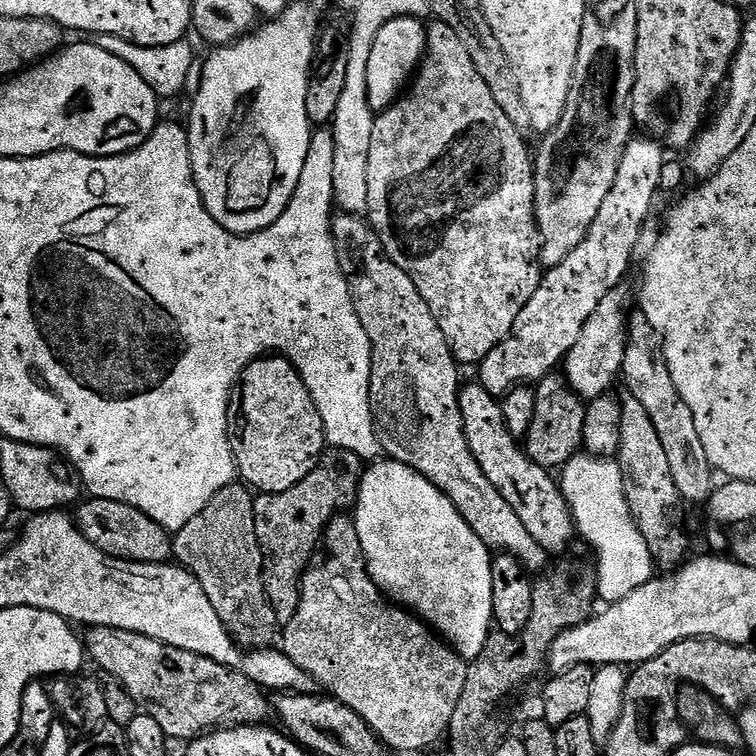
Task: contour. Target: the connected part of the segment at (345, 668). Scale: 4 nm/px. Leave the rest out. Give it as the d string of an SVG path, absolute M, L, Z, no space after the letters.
M341 514L334 517L328 523L328 529L324 532L322 544L325 549L328 547L328 552L332 556L326 557L320 565L317 563L315 566L309 567L308 571L305 572L304 579L300 582L298 610L294 614L294 618L290 618L290 622L283 625L282 628L283 652L290 658L290 662L294 662L294 666L306 670L306 674L313 676L316 679L317 685L327 695L338 702L342 702L350 710L354 710L354 714L358 714L358 718L366 721L372 733L380 739L380 743L385 749L393 748L396 752L424 752L427 748L434 747L440 739L442 741L445 739L450 722L454 718L454 710L462 698L462 686L466 686L469 661L463 660L419 616L409 612L407 608L400 607L395 602L390 602L388 597L380 591L380 588L372 581L372 576L368 572L368 559L364 556L362 542L358 538L356 521L351 515Z

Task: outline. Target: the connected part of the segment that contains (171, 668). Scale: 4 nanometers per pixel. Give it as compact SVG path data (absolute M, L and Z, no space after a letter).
M88 628L86 634L86 652L91 663L93 660L102 671L108 672L104 674L118 681L132 695L137 709L142 710L143 715L154 718L158 726L162 726L169 741L191 742L221 728L260 726L267 721L264 719L270 716L270 700L267 700L269 697L265 689L259 688L254 681L234 668L227 668L225 664L199 656L190 650L178 650L178 646L163 644L154 638L146 638L146 634L130 630Z

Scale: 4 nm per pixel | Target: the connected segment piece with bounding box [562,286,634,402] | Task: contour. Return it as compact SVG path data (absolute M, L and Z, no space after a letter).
M628 286L610 290L602 302L598 302L594 314L582 326L582 334L578 334L578 342L568 351L562 361L563 375L568 377L568 386L575 390L580 399L587 402L605 395L612 383L621 379L626 358L626 342L628 341L628 318L634 304L634 292Z

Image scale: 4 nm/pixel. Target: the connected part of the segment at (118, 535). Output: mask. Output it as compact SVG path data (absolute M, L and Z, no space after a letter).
M110 498L86 500L75 509L74 519L90 546L98 546L98 550L110 558L129 560L135 564L166 564L173 559L172 536L152 518L146 518L142 510L114 502Z

